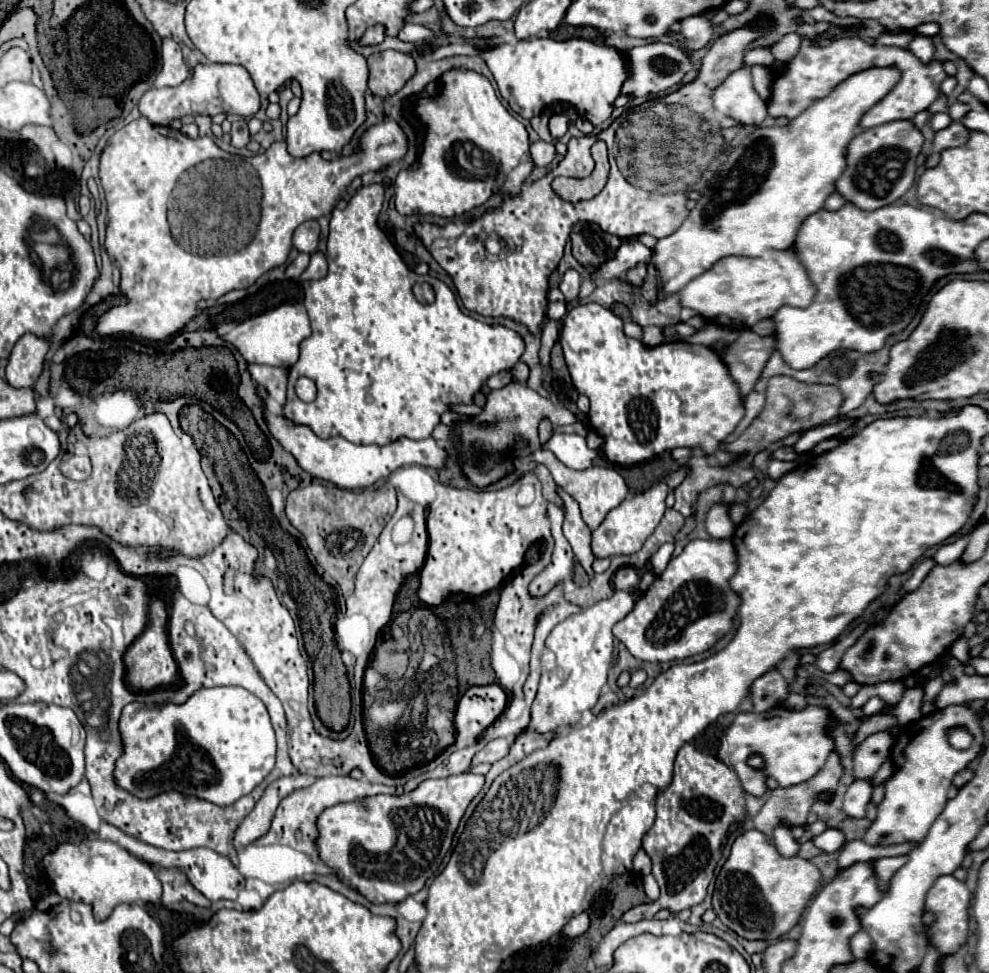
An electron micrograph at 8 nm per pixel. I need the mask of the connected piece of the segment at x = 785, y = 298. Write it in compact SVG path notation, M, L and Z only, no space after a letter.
M793 249L767 251L763 257L725 257L713 265L713 269L689 281L679 291L683 307L697 311L703 319L719 325L745 323L755 325L757 321L773 317L781 305L807 307L815 297L815 285L811 285L805 267L797 259Z

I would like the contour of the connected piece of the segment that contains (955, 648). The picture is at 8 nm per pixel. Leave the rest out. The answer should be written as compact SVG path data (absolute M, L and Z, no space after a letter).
M964 637L957 639L951 646L950 653L964 665L964 651L969 651L968 640Z

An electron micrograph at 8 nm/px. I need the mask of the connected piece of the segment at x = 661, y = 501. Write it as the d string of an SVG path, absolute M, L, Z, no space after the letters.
M679 467L677 471L669 473L667 479L663 479L661 483L657 483L655 487L651 487L645 493L633 495L631 499L625 499L621 505L617 505L603 521L603 525L599 525L599 529L593 531L593 553L595 557L611 557L611 555L633 555L637 553L645 539L655 531L655 527L659 525L663 513L665 513L665 499L667 493L673 491L685 477L689 475L687 467Z

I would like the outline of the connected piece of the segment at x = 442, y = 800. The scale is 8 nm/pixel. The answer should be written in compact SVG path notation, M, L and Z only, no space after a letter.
M465 771L447 779L427 779L415 791L401 797L369 797L369 809L357 803L325 809L317 821L321 859L337 869L339 877L357 887L369 901L401 903L405 897L421 891L425 881L437 873L451 849L461 817L483 785L485 775Z

